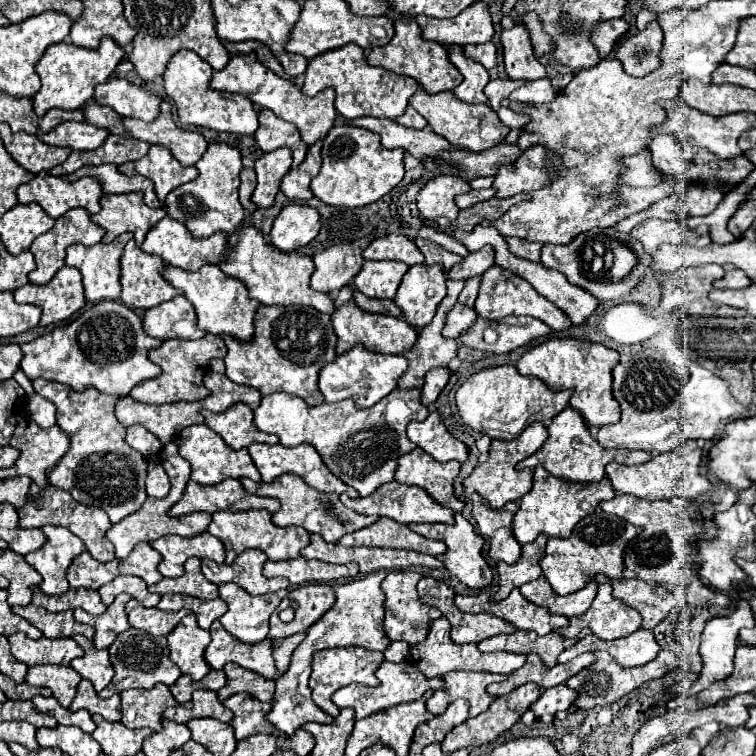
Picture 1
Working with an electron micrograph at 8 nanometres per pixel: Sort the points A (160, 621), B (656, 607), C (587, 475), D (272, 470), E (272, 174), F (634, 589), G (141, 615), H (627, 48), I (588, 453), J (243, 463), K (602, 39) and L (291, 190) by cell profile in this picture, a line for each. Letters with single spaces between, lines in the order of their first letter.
A G
B F
C I
D
E
H
J
K
L

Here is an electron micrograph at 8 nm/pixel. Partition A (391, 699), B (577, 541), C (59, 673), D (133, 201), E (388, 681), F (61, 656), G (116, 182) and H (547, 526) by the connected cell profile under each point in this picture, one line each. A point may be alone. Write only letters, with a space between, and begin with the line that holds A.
A E
B
C
D
F
G
H

